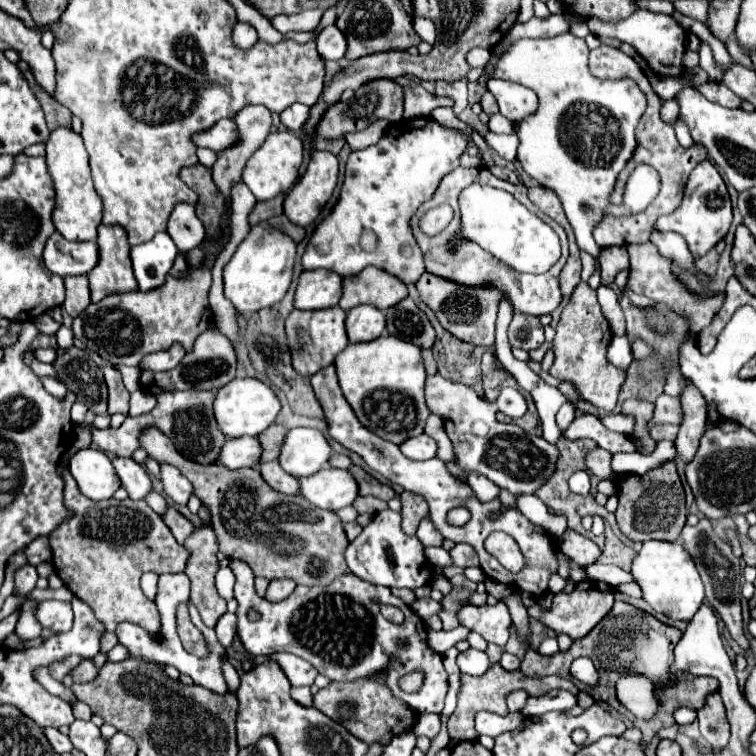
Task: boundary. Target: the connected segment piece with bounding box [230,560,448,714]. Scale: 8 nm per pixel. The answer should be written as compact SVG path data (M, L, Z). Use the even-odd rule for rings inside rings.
M230 560L230 568L236 574L236 586L234 586L234 598L238 600L238 636L244 644L244 648L254 654L254 656L270 656L274 652L292 652L304 660L308 660L320 674L328 676L330 680L338 680L338 682L352 682L352 680L360 680L360 678L372 678L376 674L386 674L386 686L390 686L392 694L404 702L412 712L422 714L422 712L436 712L440 714L444 708L444 696L448 690L448 674L444 670L442 664L442 656L436 654L434 650L430 650L428 642L426 642L426 624L424 620L420 620L420 616L410 610L410 606L406 606L400 598L396 598L390 588L384 586L374 586L370 582L364 582L360 578L356 578L354 574L346 574L342 578L338 578L336 582L328 584L328 586L296 586L296 590L284 598L282 602L268 602L266 598L260 598L254 590L254 574L250 570L248 564L244 564L242 560ZM380 604L394 604L398 606L404 614L406 620L404 624L392 624L388 622L382 614L380 614ZM248 610L256 610L260 614L258 620L250 620L248 618ZM398 640L408 640L408 648L400 648ZM420 670L424 672L424 686L422 686L422 694L406 694L406 692L398 692L398 678Z

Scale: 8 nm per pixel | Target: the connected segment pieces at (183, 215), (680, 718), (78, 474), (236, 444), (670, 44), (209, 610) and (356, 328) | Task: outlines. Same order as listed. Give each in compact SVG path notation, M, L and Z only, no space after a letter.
M176 204L170 214L168 234L176 242L178 250L192 250L202 244L206 238L206 228L194 214L194 206L190 204Z
M680 708L680 710L674 712L674 718L676 718L676 722L678 722L680 726L684 726L684 724L692 724L692 722L696 720L696 710Z
M86 448L72 456L70 472L78 488L90 500L108 500L120 488L120 478L110 458L98 448Z
M254 436L226 440L226 444L220 450L218 462L232 470L256 466L260 462L260 440Z
M638 8L624 22L606 24L606 22L596 20L596 18L590 18L586 24L588 24L590 32L598 38L616 38L620 42L634 46L634 50L648 62L648 66L652 68L654 74L670 76L670 78L684 78L686 76L686 70L682 66L682 56L686 52L686 30L672 16L656 14L656 12Z
M202 526L198 530L194 530L194 534L184 542L184 546L190 550L190 560L186 564L186 576L190 578L190 602L198 608L204 624L208 628L214 628L216 622L220 620L220 616L226 612L226 600L218 596L216 586L214 586L214 576L218 570L218 542L214 532L210 530L210 526Z
M368 304L352 308L346 318L346 332L350 342L370 342L384 332L384 326L384 312Z

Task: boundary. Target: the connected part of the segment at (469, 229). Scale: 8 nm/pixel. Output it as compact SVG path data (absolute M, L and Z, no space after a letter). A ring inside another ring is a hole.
M474 183L460 194L460 236L456 240L472 240L486 252L518 272L548 272L560 258L558 234L522 206L512 194Z

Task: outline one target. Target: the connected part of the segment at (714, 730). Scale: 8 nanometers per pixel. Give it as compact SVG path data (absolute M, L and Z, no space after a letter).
M710 694L708 706L710 706L708 710L698 710L700 732L712 748L724 748L728 744L728 738L730 738L730 726L726 722L720 696Z

